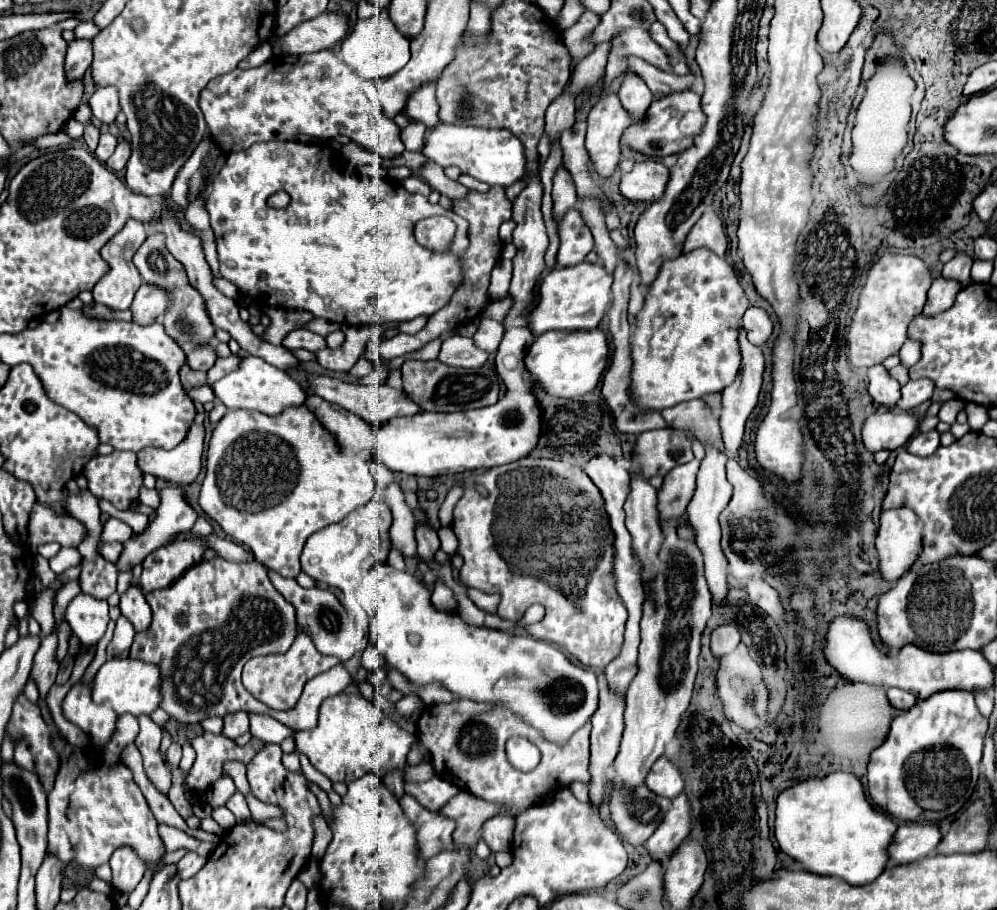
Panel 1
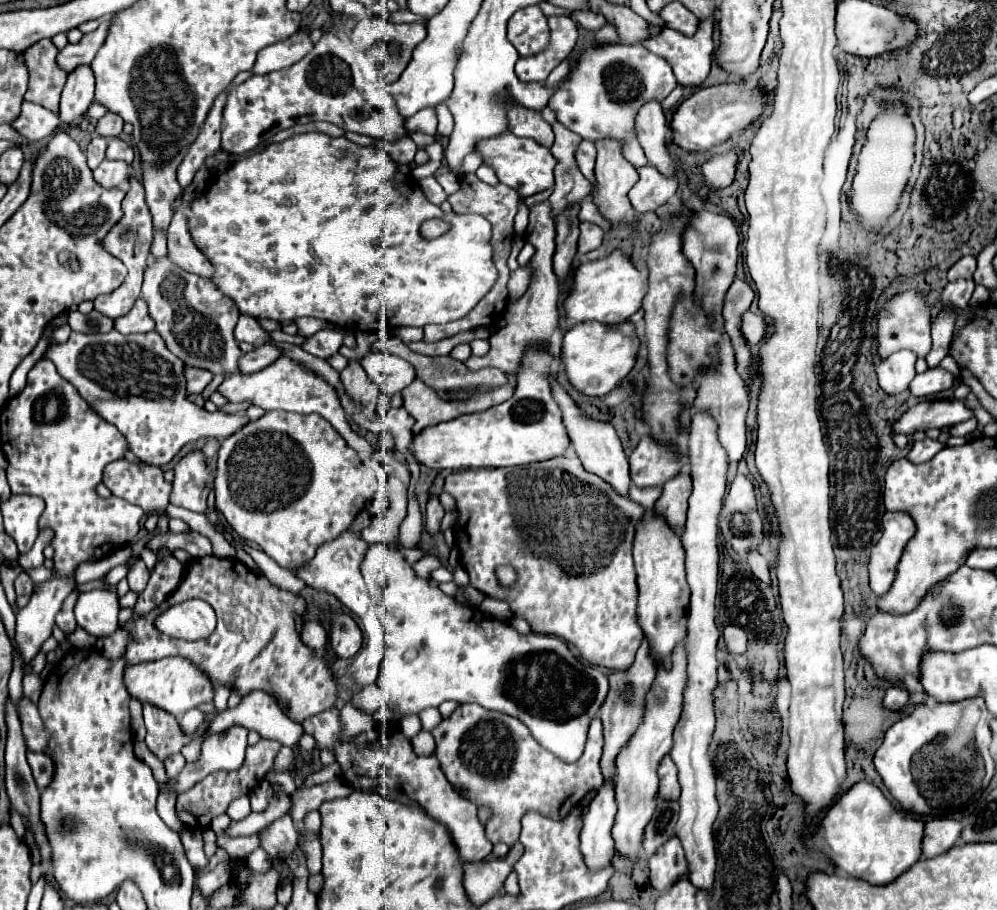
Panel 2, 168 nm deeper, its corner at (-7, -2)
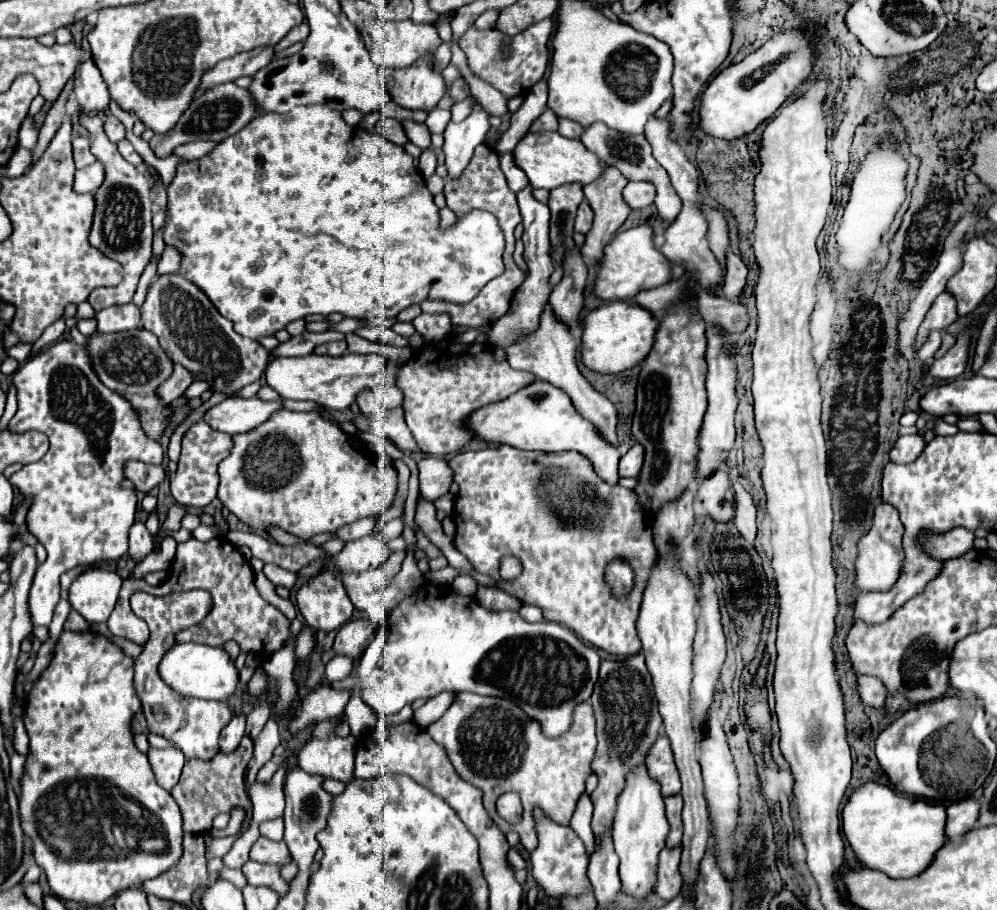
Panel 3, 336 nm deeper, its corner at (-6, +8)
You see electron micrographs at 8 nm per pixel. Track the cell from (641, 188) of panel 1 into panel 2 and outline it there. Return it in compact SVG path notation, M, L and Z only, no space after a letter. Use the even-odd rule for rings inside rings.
M651 165L637 169L637 173L639 173L639 181L629 191L631 205L635 207L637 213L655 211L657 207L665 205L675 195L677 191L675 177L665 177Z

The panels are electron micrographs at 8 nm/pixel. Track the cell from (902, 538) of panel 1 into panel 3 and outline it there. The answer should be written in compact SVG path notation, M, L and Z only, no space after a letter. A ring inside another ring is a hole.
M878 503L874 507L872 527L858 541L858 559L856 559L856 579L854 585L858 591L888 591L902 571L904 547L902 547L904 525L898 517L898 511L888 503Z

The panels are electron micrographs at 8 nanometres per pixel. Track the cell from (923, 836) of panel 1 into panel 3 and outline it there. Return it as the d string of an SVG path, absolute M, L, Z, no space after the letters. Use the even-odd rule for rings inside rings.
M972 799L952 803L948 807L948 823L946 823L948 839L956 839L956 837L968 833L974 827L978 815L980 815L980 805Z

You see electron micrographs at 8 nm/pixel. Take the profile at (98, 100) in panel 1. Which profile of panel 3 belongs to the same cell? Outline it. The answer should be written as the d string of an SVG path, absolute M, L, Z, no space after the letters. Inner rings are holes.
M108 115L106 121L104 121L104 131L108 135L108 139L112 143L120 143L124 137L126 137L126 127L114 117L114 115Z

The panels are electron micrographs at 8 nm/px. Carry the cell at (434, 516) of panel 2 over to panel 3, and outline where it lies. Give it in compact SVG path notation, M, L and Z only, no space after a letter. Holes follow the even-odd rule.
M424 457L418 461L418 479L420 479L420 495L428 501L434 501L448 493L452 483L452 469L446 459L440 457Z

